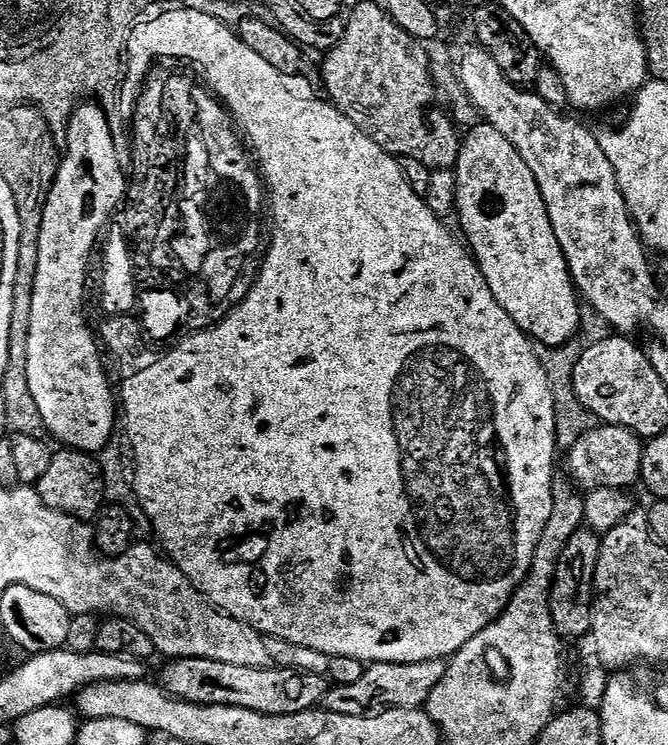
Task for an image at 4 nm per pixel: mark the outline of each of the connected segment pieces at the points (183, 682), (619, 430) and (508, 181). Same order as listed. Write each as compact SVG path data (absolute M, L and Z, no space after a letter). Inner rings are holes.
M172 658L160 672L158 683L169 696L198 706L234 706L258 714L285 716L319 709L328 694L327 676L275 666L230 666L213 660Z
M597 423L596 427L590 430L590 434L578 438L577 444L567 449L569 472L567 475L571 483L585 493L599 488L632 490L632 487L640 484L644 446L645 441L635 432L626 430L622 426Z
M481 122L475 128L467 129L454 171L456 174L455 215L460 216L460 224L464 227L465 237L463 236L463 239L470 249L476 265L482 270L494 298L498 298L498 306L502 306L502 310L506 310L506 314L510 314L510 318L514 318L516 325L528 335L529 340L537 345L546 348L561 348L564 344L573 343L577 339L576 331L580 328L582 300L576 291L575 284L572 283L572 275L568 269L566 258L562 254L562 246L558 242L558 238L554 238L554 226L550 226L550 214L546 214L546 202L542 202L542 190L538 190L538 182L534 178L534 174L530 174L530 166L526 166L526 162L522 162L522 154L518 154L518 150L514 150L512 143L502 134L498 134L498 130L494 130L494 126Z

